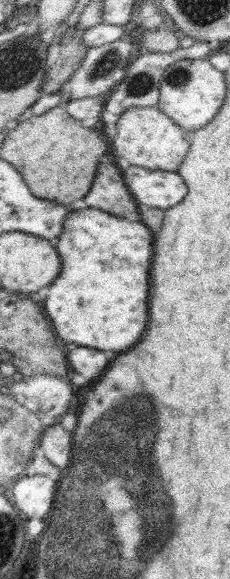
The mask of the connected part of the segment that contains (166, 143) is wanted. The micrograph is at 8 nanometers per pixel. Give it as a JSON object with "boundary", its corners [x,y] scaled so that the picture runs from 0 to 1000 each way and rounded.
{"boundary":[[[565,185],[500,214],[504,237],[483,244],[483,275],[548,275],[565,285],[657,295],[770,297],[822,257],[822,231],[678,185]]]}

